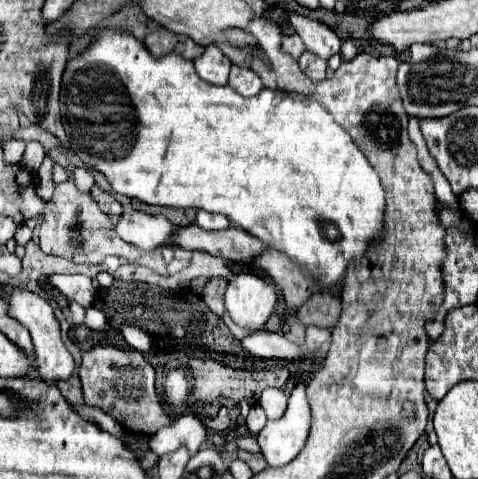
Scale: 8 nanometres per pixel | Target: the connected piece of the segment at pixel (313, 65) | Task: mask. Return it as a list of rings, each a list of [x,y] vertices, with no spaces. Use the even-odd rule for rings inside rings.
[[[304,52],[304,54],[300,56],[298,64],[300,64],[300,70],[302,70],[312,82],[322,82],[322,80],[324,80],[324,76],[326,76],[326,66],[328,66],[328,64],[326,64],[322,58],[316,58],[314,54]]]

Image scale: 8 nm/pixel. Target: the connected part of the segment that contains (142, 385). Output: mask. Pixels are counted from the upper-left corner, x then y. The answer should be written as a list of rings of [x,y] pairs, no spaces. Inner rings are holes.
[[[106,346],[92,348],[82,354],[80,366],[80,382],[84,388],[84,400],[90,406],[102,408],[106,414],[114,416],[126,430],[142,432],[146,436],[154,434],[158,428],[168,426],[172,420],[162,410],[154,388],[154,368],[142,358],[142,354],[134,349],[121,350]],[[126,370],[140,370],[136,376],[128,376]]]

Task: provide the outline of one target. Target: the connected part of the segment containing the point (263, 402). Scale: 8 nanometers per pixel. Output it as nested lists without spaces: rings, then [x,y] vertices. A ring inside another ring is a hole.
[[[266,388],[260,396],[260,406],[266,412],[268,420],[278,420],[284,410],[286,410],[286,402],[288,402],[288,394],[280,388]]]

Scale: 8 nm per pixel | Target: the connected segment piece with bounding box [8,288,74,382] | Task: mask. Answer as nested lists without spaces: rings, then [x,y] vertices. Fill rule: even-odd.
[[[20,288],[12,290],[12,294],[8,298],[8,304],[10,304],[10,314],[22,326],[26,326],[30,336],[32,336],[32,344],[34,344],[34,352],[36,352],[36,364],[38,364],[40,378],[44,382],[68,380],[72,376],[72,372],[74,372],[74,358],[70,356],[70,352],[66,350],[66,346],[60,340],[60,326],[58,326],[58,322],[54,318],[52,306],[44,298],[40,298],[38,294],[32,294],[32,292],[26,292],[26,290],[20,290]]]

